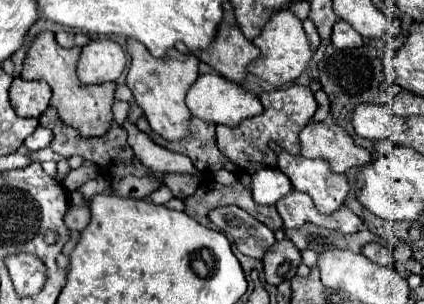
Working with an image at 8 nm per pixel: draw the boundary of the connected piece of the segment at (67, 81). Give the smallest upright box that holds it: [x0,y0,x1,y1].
[21,30,115,138]

